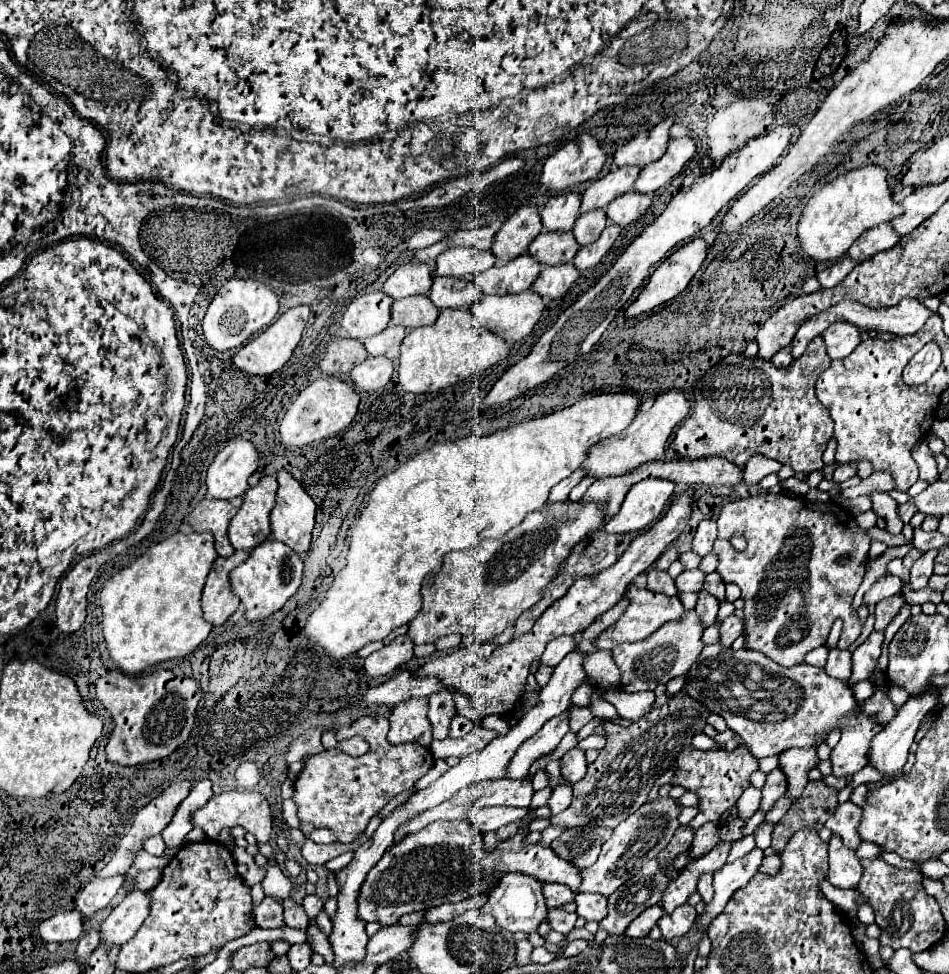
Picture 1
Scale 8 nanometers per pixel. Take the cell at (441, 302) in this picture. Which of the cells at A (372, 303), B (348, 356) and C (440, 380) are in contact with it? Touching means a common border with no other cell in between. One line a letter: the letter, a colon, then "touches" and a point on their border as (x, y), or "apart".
A: apart
B: apart
C: touches (455, 308)

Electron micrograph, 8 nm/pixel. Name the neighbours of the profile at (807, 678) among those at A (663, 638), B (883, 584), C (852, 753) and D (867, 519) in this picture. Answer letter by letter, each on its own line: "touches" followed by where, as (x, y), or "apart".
A: touches (694, 661)
B: apart
C: touches (841, 720)
D: apart

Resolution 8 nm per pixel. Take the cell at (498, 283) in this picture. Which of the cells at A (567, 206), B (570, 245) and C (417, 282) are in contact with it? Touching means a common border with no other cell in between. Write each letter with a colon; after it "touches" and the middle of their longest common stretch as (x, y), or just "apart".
A: apart
B: touches (535, 258)
C: apart

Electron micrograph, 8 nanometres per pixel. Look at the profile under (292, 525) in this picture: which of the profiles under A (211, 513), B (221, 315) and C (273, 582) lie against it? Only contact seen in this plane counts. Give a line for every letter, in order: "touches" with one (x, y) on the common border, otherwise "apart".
A: apart
B: apart
C: touches (287, 545)

